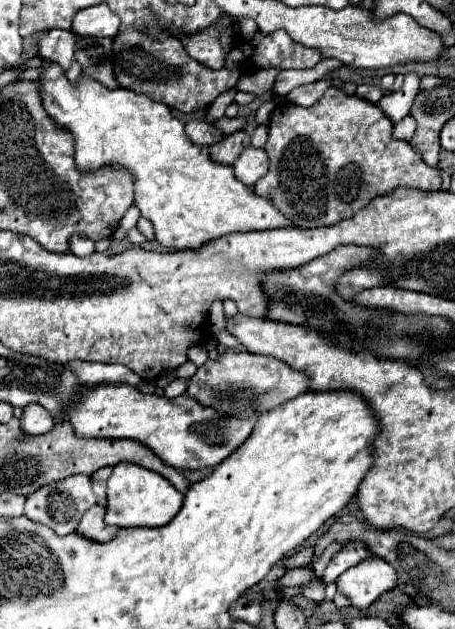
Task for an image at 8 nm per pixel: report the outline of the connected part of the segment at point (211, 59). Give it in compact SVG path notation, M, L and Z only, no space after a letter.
M224 16L212 28L202 30L200 34L194 34L194 36L186 34L182 44L194 60L202 62L208 68L222 68L226 54L220 46L220 34L230 25L230 19Z

